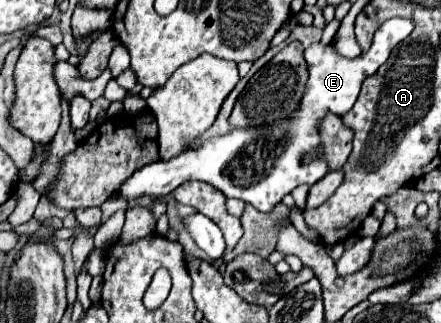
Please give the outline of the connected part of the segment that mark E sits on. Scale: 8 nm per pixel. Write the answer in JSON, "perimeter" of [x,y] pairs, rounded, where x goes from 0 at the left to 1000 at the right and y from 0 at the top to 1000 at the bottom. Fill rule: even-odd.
{"perimeter":[[[889,53],[871,65],[848,102],[844,146],[807,183],[780,183],[753,139],[730,139],[726,127],[707,133],[689,158],[689,183],[698,195],[698,276],[662,362],[608,393],[526,399],[512,418],[467,430],[458,449],[422,461],[381,498],[363,492],[354,505],[336,505],[272,579],[268,604],[286,616],[322,604],[372,610],[404,573],[444,554],[485,573],[512,610],[544,616],[594,659],[612,659],[644,616],[644,604],[662,598],[662,585],[685,567],[712,573],[744,536],[744,505],[730,480],[730,437],[721,406],[726,368],[739,350],[771,362],[789,350],[812,307],[821,251],[853,226],[866,195],[875,195],[884,158],[912,121],[921,121],[934,90],[939,65],[925,53]]]}

